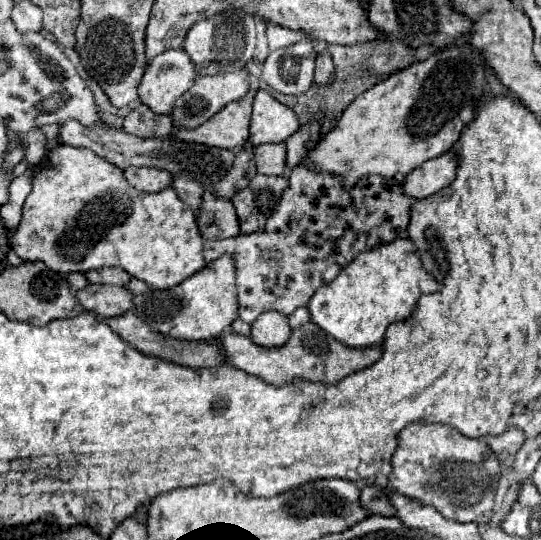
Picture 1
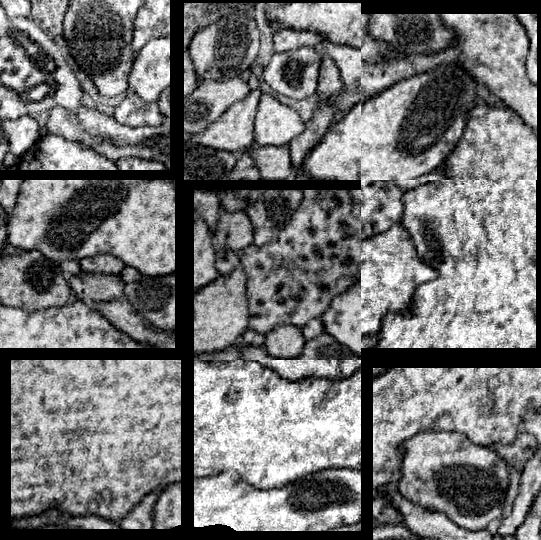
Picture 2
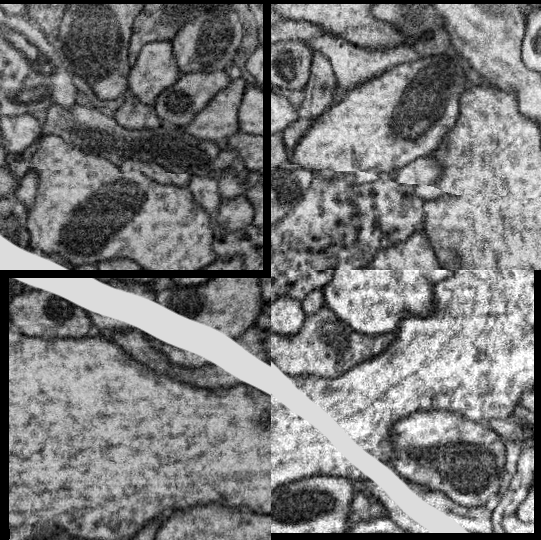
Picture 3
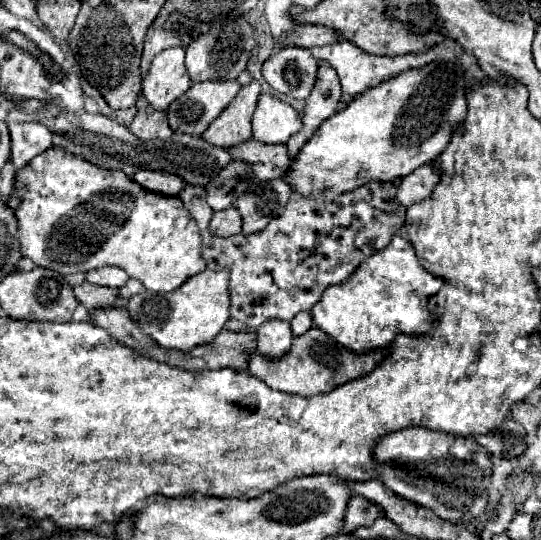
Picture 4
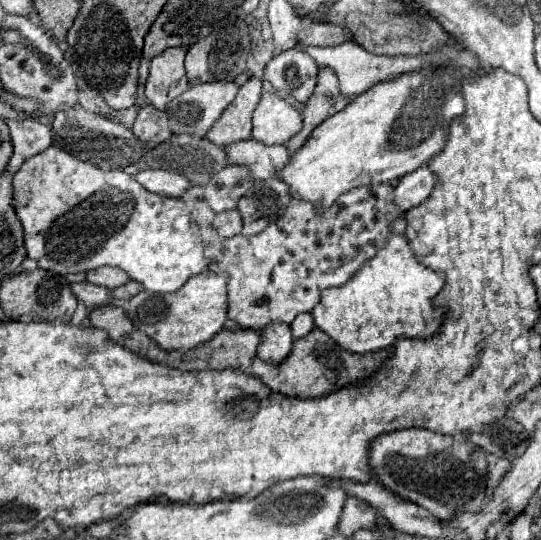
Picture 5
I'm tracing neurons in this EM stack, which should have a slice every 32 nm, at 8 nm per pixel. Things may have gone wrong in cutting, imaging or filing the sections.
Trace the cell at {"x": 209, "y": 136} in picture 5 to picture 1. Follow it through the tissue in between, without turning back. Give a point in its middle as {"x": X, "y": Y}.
{"x": 229, "y": 129}

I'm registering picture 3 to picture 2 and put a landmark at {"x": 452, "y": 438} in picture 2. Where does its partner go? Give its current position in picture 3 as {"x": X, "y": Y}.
{"x": 450, "y": 416}

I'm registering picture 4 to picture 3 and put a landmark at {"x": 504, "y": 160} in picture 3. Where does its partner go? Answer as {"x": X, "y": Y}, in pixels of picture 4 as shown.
{"x": 514, "y": 160}

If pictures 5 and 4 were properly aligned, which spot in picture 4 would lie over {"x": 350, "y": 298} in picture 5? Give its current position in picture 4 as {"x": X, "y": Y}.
{"x": 350, "y": 298}

